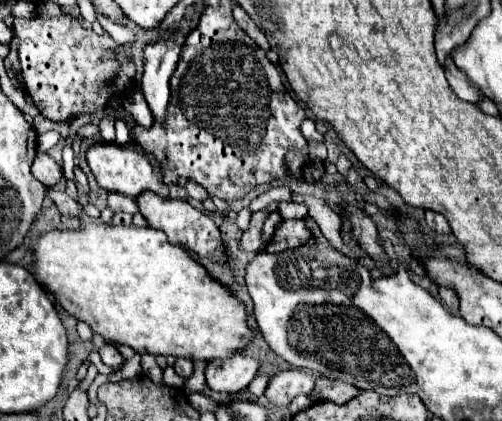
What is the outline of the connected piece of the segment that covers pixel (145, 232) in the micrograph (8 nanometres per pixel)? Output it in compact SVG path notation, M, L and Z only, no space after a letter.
M88 224L82 230L52 230L38 238L34 250L36 280L50 290L62 308L90 324L102 338L126 344L138 354L176 356L196 360L228 358L252 344L254 334L248 328L246 306L218 280L212 280L184 248L168 242L166 234L154 228Z

